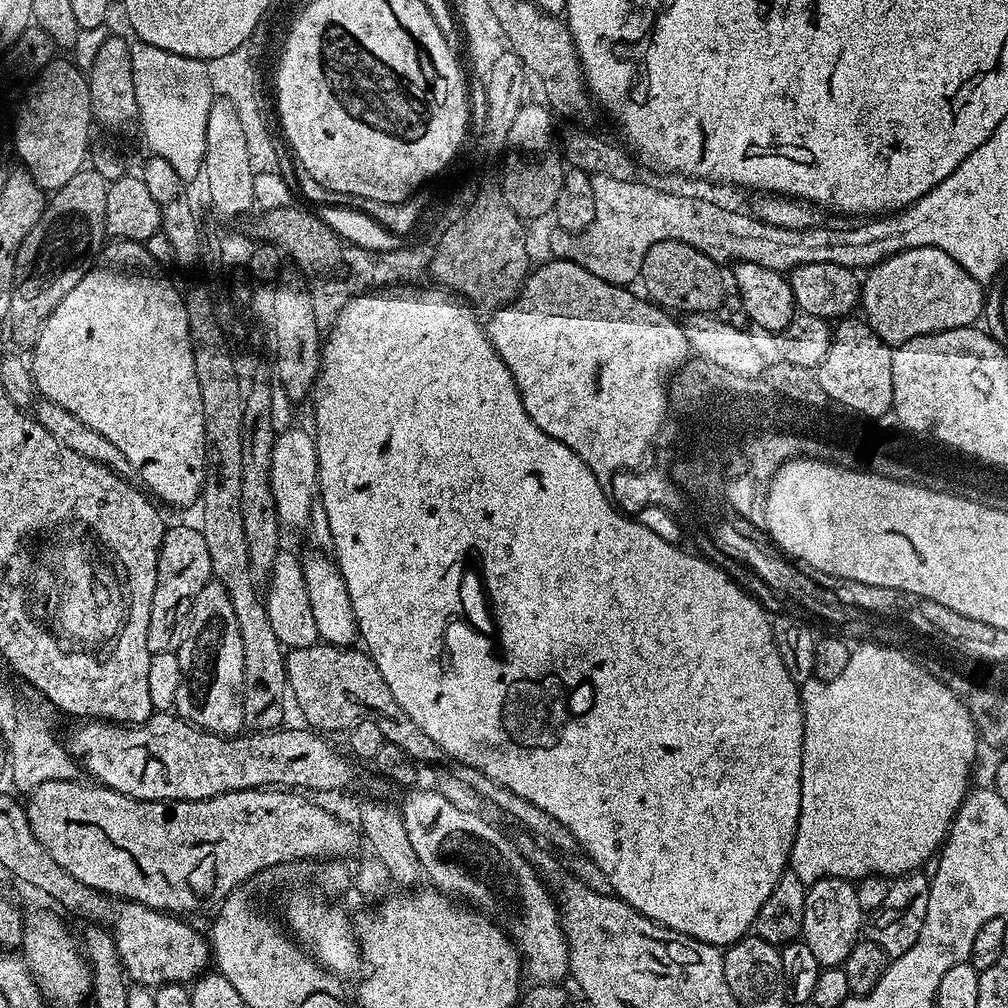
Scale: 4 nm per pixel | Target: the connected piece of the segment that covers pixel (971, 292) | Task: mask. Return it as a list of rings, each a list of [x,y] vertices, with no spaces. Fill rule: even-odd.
[[[915,248],[888,256],[863,277],[859,307],[862,309],[863,319],[868,321],[874,334],[878,334],[882,342],[895,346],[910,342],[910,338],[942,330],[973,327],[984,315],[985,295],[985,285],[966,274],[966,270],[962,270],[962,266],[958,266],[958,262],[950,258],[950,254],[942,254],[942,250],[937,248]]]

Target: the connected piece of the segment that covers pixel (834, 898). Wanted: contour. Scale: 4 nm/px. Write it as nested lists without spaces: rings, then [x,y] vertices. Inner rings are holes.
[[[827,876],[807,885],[806,910],[802,918],[802,939],[821,968],[835,968],[843,965],[845,958],[854,950],[862,938],[866,924],[866,913],[858,906],[856,884],[837,876]]]

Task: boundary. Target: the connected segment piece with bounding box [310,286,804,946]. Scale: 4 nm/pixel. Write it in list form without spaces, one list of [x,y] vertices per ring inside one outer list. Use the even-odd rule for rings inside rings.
[[[427,286],[419,294],[405,292],[405,296],[379,296],[373,291],[363,292],[344,303],[344,308],[337,314],[337,320],[333,322],[323,341],[320,373],[316,376],[316,387],[310,393],[310,400],[316,403],[314,437],[319,472],[318,502],[326,508],[330,532],[333,534],[336,567],[340,569],[346,582],[350,606],[354,606],[359,639],[362,644],[364,640],[363,647],[378,666],[382,678],[386,678],[386,686],[390,686],[390,694],[394,694],[398,706],[402,706],[402,710],[406,710],[406,714],[414,718],[414,726],[418,726],[418,730],[422,730],[426,738],[434,741],[445,757],[453,756],[456,764],[482,770],[486,778],[494,778],[494,782],[506,786],[506,790],[514,790],[518,798],[526,798],[526,802],[534,802],[534,806],[558,818],[558,822],[562,822],[562,826],[566,826],[570,834],[574,834],[583,855],[590,857],[606,872],[615,895],[627,902],[634,911],[642,913],[656,924],[663,924],[666,928],[673,928],[675,932],[693,936],[695,940],[717,946],[733,944],[753,931],[758,910],[762,910],[762,902],[770,898],[770,890],[774,890],[778,878],[782,878],[792,858],[802,806],[804,703],[800,700],[801,685],[797,684],[782,662],[782,654],[772,633],[769,613],[764,613],[763,606],[750,593],[743,592],[744,588],[729,576],[723,567],[716,565],[715,568],[710,561],[683,552],[683,547],[658,538],[658,534],[654,534],[654,530],[646,530],[646,526],[642,526],[639,519],[625,515],[610,499],[605,485],[598,482],[590,466],[586,466],[586,462],[582,462],[578,454],[574,454],[562,442],[550,438],[550,434],[538,430],[538,426],[530,422],[530,414],[526,414],[526,406],[522,406],[520,391],[510,370],[506,370],[506,362],[502,362],[498,350],[494,350],[485,325],[475,315],[479,316],[465,301],[440,286]]]

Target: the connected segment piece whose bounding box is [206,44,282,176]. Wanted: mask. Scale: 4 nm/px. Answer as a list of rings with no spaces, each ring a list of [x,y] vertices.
[[[247,44],[229,54],[222,54],[206,62],[207,77],[213,95],[228,100],[238,113],[242,132],[246,137],[246,151],[249,155],[249,165],[252,173],[274,174],[281,173],[280,156],[274,146],[274,138],[270,134],[268,114],[262,100],[262,82],[260,68],[253,50],[253,45]]]

